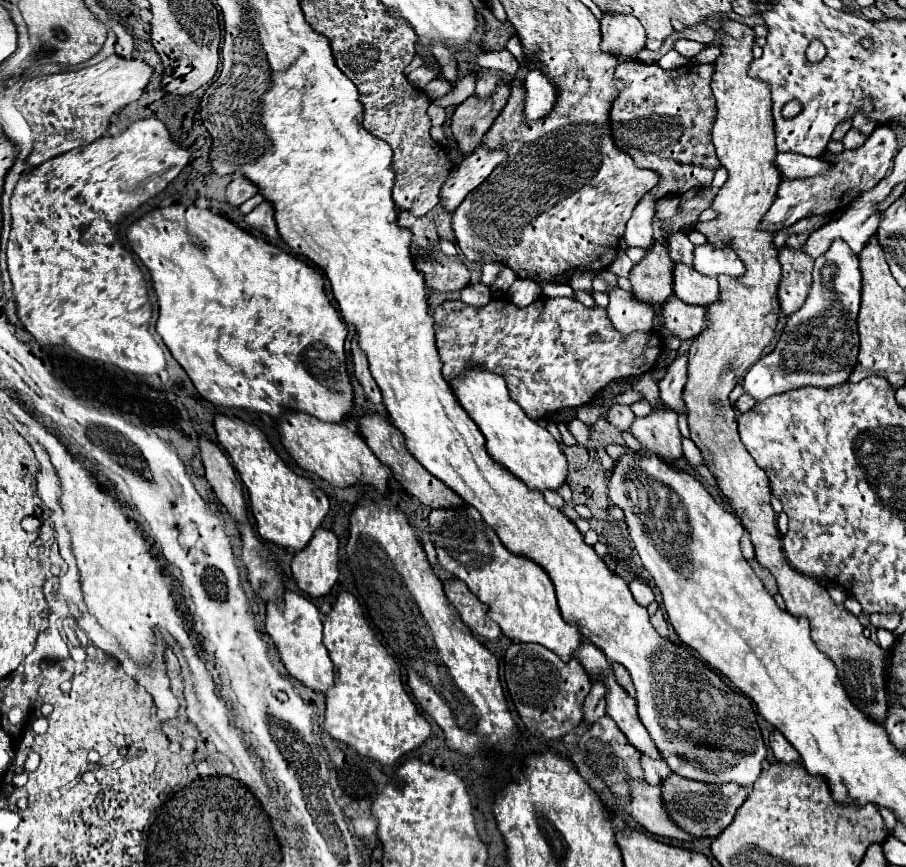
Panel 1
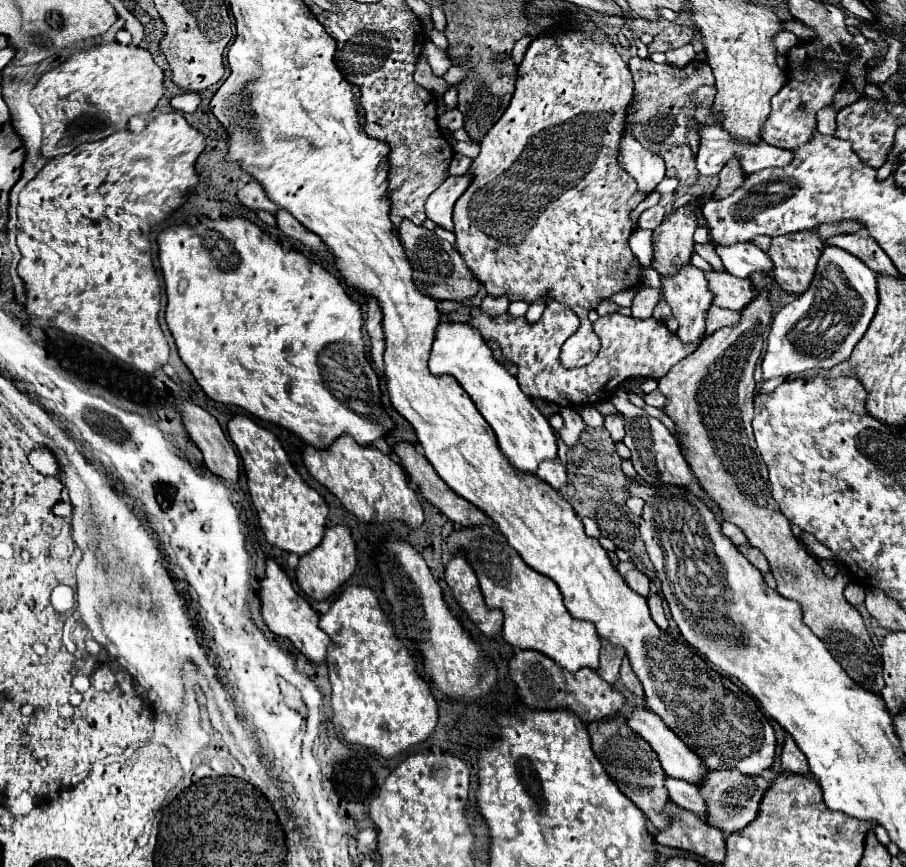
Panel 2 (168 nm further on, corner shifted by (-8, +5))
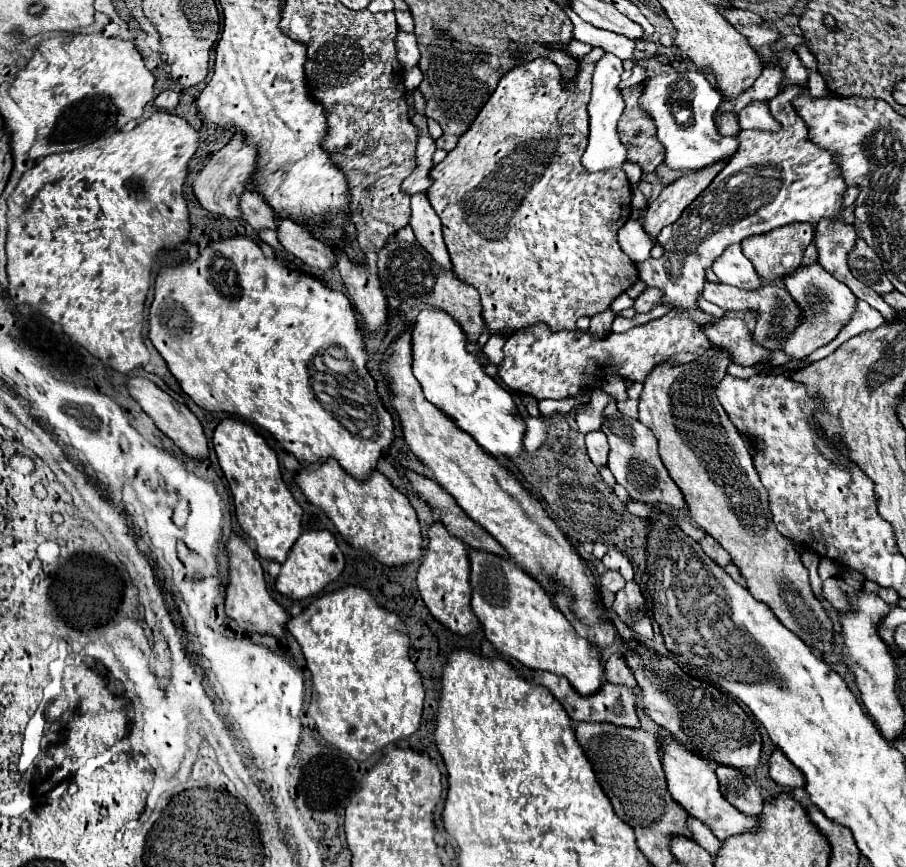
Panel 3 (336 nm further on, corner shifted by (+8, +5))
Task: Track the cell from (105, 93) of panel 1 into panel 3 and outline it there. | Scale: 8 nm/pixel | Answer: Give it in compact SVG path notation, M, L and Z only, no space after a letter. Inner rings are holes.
M102 32L52 36L36 46L8 92L20 110L38 124L38 136L30 148L30 158L36 160L82 148L140 118L144 106L154 100L154 76L130 40L106 38Z

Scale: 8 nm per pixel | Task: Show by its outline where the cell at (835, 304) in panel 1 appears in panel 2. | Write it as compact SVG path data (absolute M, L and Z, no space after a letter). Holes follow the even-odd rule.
M826 246L820 260L818 268L814 274L814 280L810 288L800 294L796 300L786 304L772 322L772 330L768 336L768 348L762 360L762 372L764 380L770 378L788 378L790 374L800 374L808 370L828 370L834 368L836 364L844 362L850 358L854 346L860 342L864 336L878 304L878 292L876 292L876 274L860 262L854 254L848 254L846 250L840 250L836 246Z

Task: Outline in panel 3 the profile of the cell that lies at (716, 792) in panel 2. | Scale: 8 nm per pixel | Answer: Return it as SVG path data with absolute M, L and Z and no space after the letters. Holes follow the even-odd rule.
M718 766L716 776L722 790L726 790L726 800L740 812L750 816L758 816L762 812L764 798L756 784L746 774L742 774L742 770L732 766Z

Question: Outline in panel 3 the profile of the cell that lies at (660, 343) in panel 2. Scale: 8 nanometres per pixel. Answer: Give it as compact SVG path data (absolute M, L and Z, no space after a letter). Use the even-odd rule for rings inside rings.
M694 308L694 310L672 310L668 312L666 316L662 318L656 318L656 320L650 320L642 326L636 326L636 328L630 328L628 332L624 334L614 334L610 332L608 336L604 338L592 338L588 330L582 332L582 338L574 338L574 332L550 332L548 326L532 326L530 330L522 330L522 332L516 332L512 334L506 344L504 344L504 360L498 368L498 374L502 378L502 382L516 390L516 392L524 392L524 394L530 394L534 396L536 400L546 400L546 398L554 398L554 400L560 400L560 398L568 398L568 396L574 396L578 392L582 392L588 384L588 376L592 378L604 378L604 376L622 376L626 380L634 380L634 382L644 382L646 376L660 364L688 364L688 362L694 362L696 358L704 356L708 352L708 348L712 348L712 342L708 340L708 336L704 334L704 326L712 324L712 322L718 322L720 316L714 316L714 314L708 314L708 312L702 312L700 308Z

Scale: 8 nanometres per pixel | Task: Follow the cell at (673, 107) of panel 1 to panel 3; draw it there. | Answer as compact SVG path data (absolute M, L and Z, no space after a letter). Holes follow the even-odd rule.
M640 84L622 90L626 108L618 122L618 134L620 142L628 150L628 160L636 162L642 172L654 172L656 166L664 162L664 146L656 140L656 128L652 118L638 106L640 96Z

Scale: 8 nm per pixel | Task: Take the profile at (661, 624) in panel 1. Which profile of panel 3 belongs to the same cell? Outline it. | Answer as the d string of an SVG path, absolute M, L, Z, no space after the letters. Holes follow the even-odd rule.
M634 580L626 582L626 586L620 592L616 592L616 600L612 604L612 610L636 634L640 634L648 640L652 638L652 624L650 624L650 618L648 618L646 600L642 596L640 586Z

